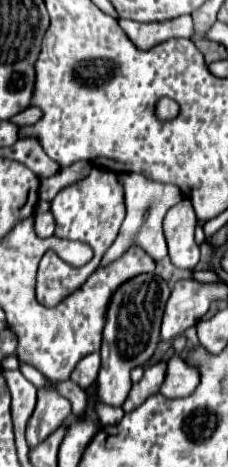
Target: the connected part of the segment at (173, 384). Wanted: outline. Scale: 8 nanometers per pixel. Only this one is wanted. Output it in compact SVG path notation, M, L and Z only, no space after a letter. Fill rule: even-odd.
M178 336L174 340L174 356L168 360L168 372L166 372L166 380L160 388L160 394L166 398L182 398L182 396L190 396L198 382L200 382L200 374L198 368L190 366L184 358L180 358L180 352L184 348L184 336Z

